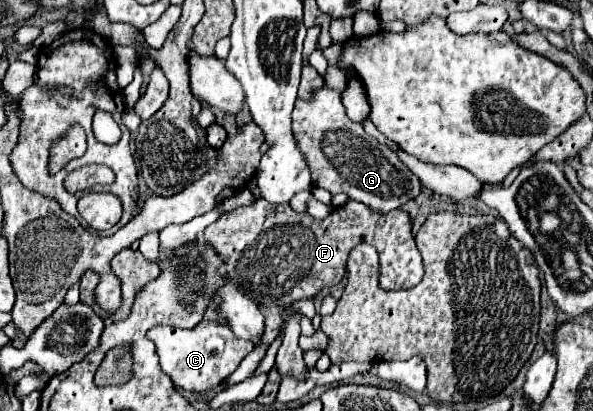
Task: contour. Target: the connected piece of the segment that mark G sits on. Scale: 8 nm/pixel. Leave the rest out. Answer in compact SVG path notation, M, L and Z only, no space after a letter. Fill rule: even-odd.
M323 87L315 91L309 103L297 99L293 111L293 137L311 171L313 185L327 189L331 195L345 193L365 203L371 211L389 213L415 199L423 189L419 177L405 167L393 149L389 151L387 145L377 143L373 137L369 141L363 125L349 121L339 91ZM321 147L329 147L329 151L321 151Z

